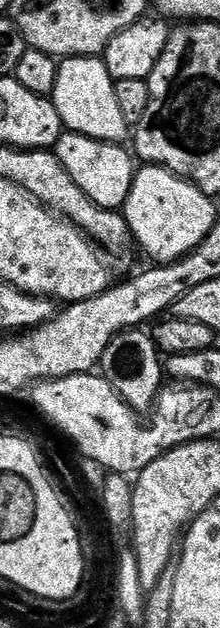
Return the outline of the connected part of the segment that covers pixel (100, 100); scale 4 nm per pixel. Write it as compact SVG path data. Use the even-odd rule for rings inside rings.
M100 57L64 59L59 65L51 100L66 131L118 144L130 137L131 127L123 120L123 111L115 100L115 82Z

